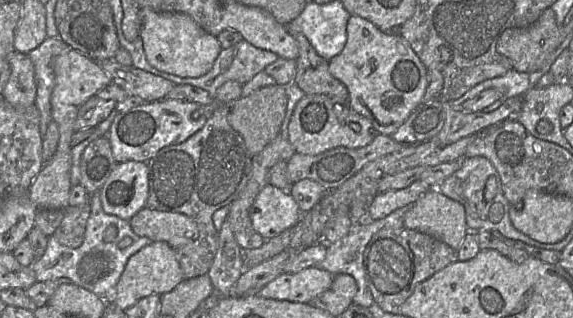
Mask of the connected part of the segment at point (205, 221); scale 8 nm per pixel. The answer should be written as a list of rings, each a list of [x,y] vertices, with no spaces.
[[[220,104],[204,126],[182,143],[162,148],[148,163],[149,195],[146,207],[154,210],[178,212],[192,218],[198,227],[198,238],[193,242],[175,248],[185,279],[207,274],[215,257],[219,231],[215,228],[212,216],[215,211],[230,204],[238,197],[247,184],[252,169],[252,157],[242,136],[228,121],[230,104]]]

